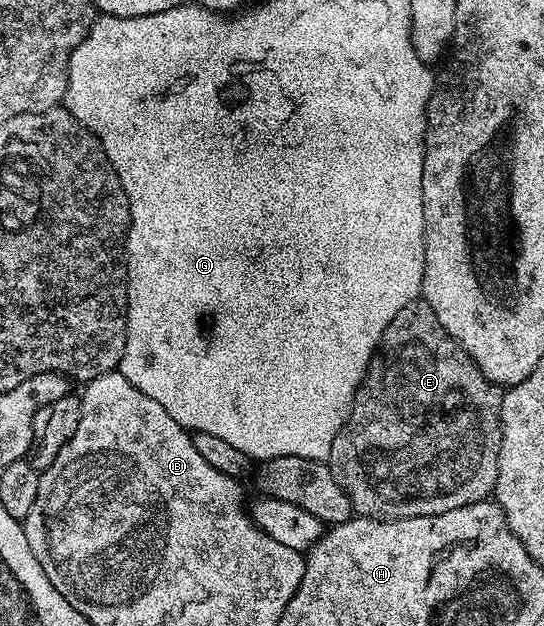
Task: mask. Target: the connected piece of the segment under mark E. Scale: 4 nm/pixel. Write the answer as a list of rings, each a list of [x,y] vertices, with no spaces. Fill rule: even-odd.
[[[422,299],[406,303],[406,307],[402,307],[402,311],[398,311],[398,315],[394,315],[394,319],[390,319],[390,327],[386,327],[380,345],[376,348],[376,354],[373,355],[372,362],[368,364],[368,374],[364,376],[364,381],[356,391],[350,415],[342,427],[342,431],[338,431],[326,462],[332,469],[334,479],[338,479],[342,491],[346,491],[352,504],[353,514],[379,521],[397,521],[407,517],[442,515],[442,511],[450,511],[454,507],[466,507],[470,503],[489,500],[493,496],[498,479],[500,408],[503,398],[504,393],[501,386],[488,381],[486,375],[482,375],[478,363],[474,363],[474,359],[470,359],[466,350],[444,330],[442,323],[438,323],[438,315],[434,315],[430,303],[426,303]]]

